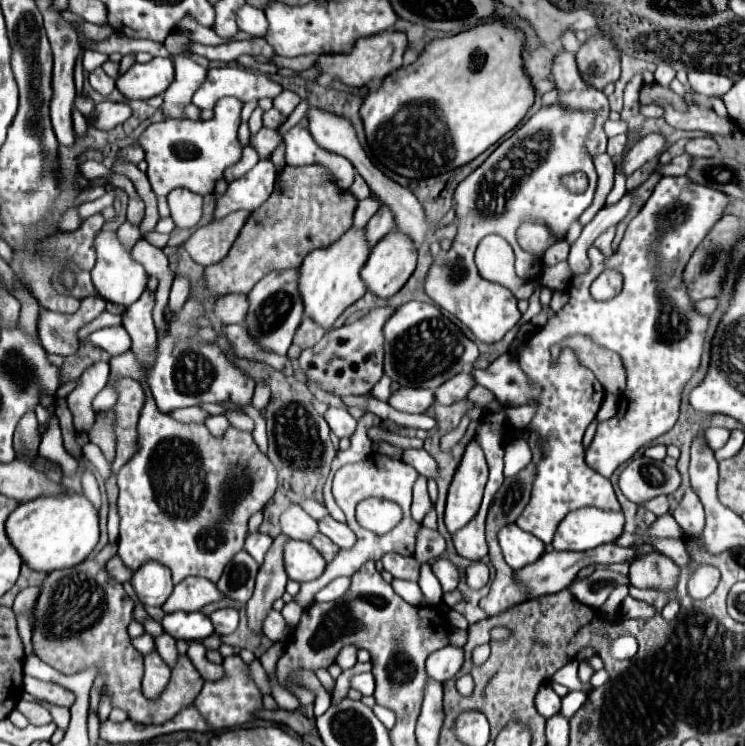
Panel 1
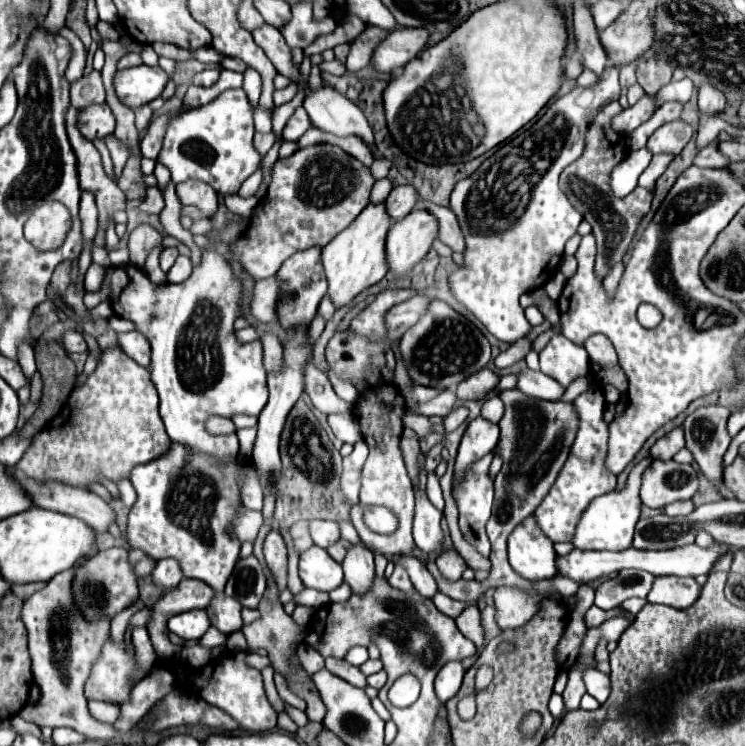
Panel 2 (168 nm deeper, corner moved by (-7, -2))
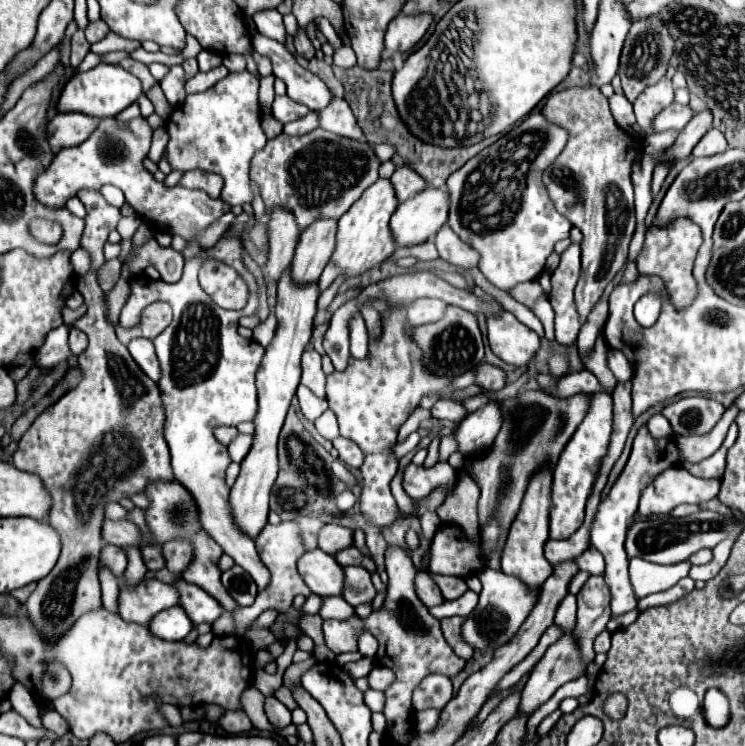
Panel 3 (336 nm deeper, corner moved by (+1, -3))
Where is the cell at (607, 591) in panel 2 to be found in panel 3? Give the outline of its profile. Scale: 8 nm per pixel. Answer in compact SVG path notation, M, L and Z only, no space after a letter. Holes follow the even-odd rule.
M630 558L630 580L636 596L644 598L646 594L674 586L680 578L688 576L690 566L690 560L672 566L658 566L640 558Z

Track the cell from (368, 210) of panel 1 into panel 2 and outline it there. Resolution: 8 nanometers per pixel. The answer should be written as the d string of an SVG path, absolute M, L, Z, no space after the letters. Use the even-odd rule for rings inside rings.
M380 179L374 183L372 187L372 193L370 193L370 203L378 205L378 203L384 203L386 201L386 195L392 191L392 183L388 179Z

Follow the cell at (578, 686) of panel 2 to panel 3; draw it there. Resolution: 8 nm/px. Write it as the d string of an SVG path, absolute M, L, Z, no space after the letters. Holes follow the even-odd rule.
M590 576L578 592L578 626L576 636L582 650L582 660L594 660L594 638L606 628L610 620L610 588L604 576Z

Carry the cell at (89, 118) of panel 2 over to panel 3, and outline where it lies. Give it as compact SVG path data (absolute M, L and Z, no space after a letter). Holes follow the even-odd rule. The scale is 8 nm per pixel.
M56 114L48 124L48 140L54 150L82 144L96 128L98 120L84 114Z

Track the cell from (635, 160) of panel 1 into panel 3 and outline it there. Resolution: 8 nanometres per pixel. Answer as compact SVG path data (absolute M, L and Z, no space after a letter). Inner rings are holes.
M672 102L666 110L662 110L656 120L654 120L654 130L656 132L664 132L664 130L670 130L670 128L676 128L676 130L682 130L690 118L694 116L690 104L678 104L678 102Z

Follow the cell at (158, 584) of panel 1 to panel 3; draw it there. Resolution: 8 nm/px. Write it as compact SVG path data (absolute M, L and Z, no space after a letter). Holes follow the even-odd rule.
M172 540L164 544L164 558L166 558L166 568L180 576L180 572L186 568L186 564L192 560L192 548L186 544L186 540Z

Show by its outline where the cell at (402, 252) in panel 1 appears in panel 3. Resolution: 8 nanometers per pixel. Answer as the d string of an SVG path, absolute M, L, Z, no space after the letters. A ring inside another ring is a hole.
M424 188L418 196L402 202L390 220L396 244L412 246L432 238L448 220L448 200L446 190Z

